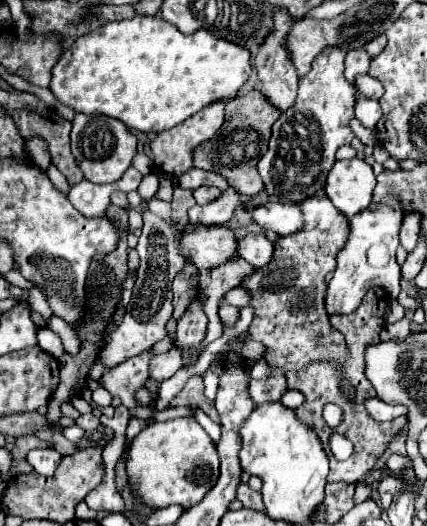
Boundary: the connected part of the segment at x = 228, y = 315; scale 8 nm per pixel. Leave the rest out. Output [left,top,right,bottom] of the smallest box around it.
[219,304,240,328]

